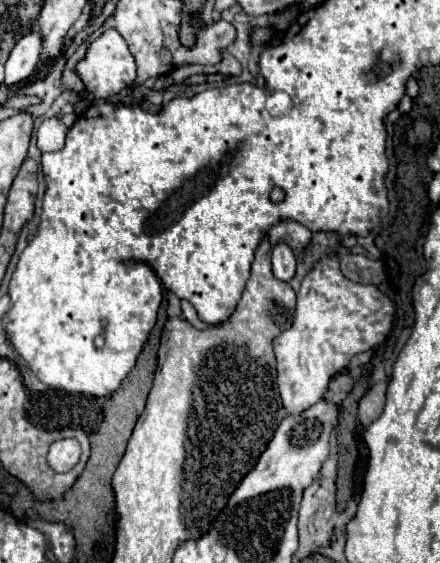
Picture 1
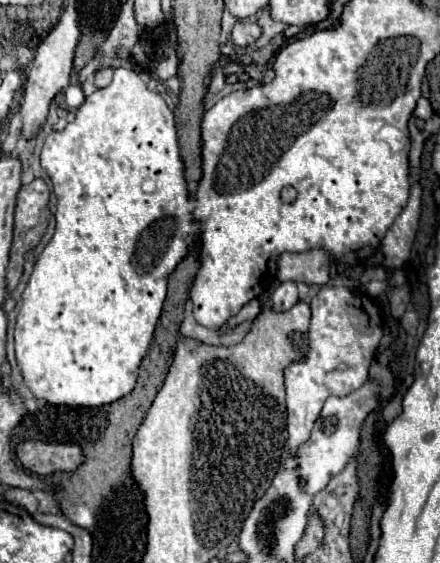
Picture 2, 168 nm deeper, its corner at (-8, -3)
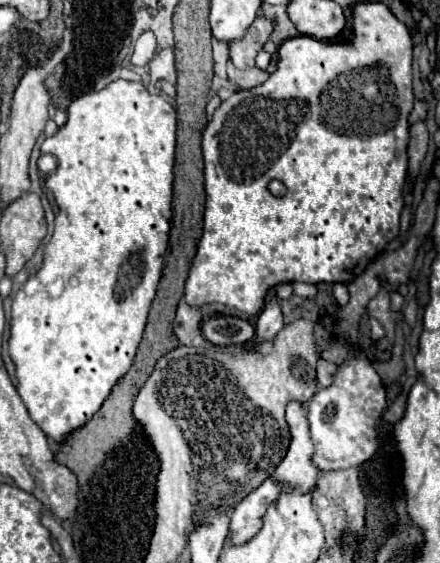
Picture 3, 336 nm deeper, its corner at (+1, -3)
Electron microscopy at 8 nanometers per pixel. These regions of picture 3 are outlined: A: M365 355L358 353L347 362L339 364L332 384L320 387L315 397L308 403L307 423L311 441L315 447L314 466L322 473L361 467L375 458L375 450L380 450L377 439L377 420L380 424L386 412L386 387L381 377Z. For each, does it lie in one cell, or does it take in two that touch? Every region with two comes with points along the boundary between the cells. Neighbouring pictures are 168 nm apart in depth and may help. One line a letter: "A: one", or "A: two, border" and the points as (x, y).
A: one

